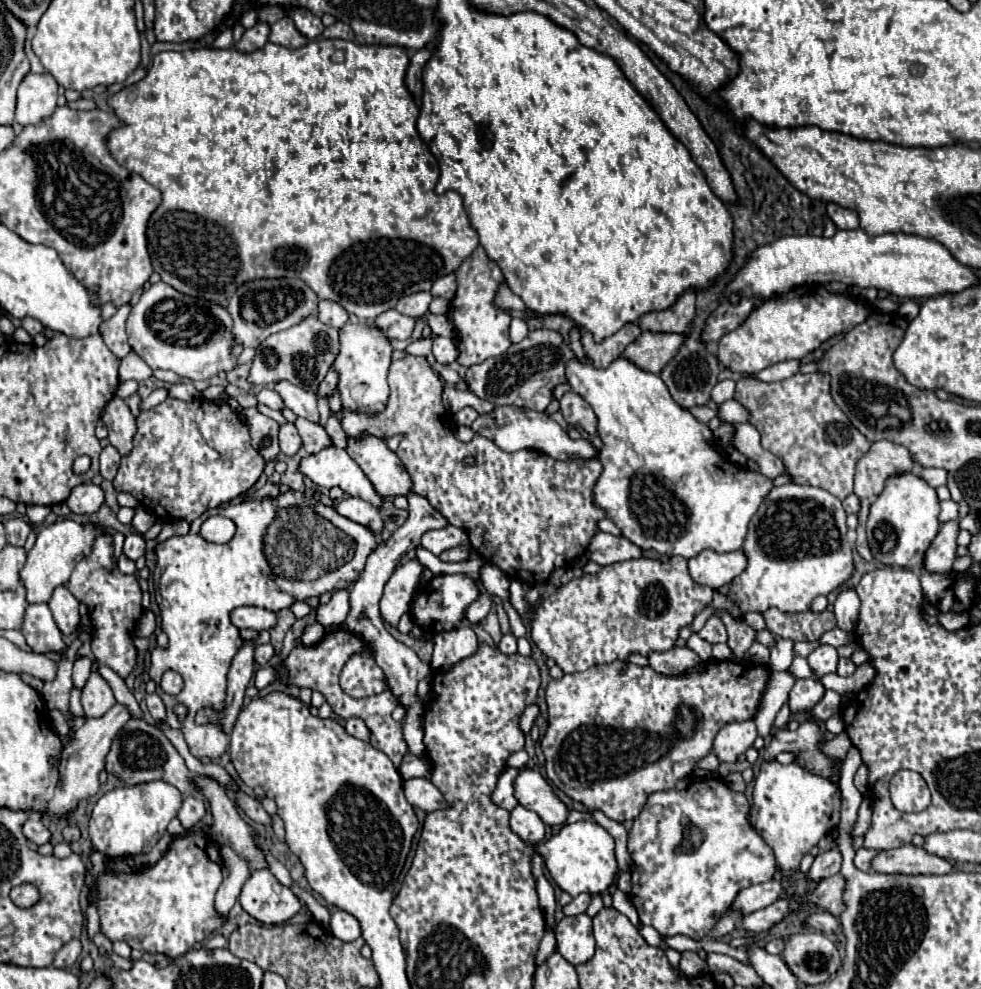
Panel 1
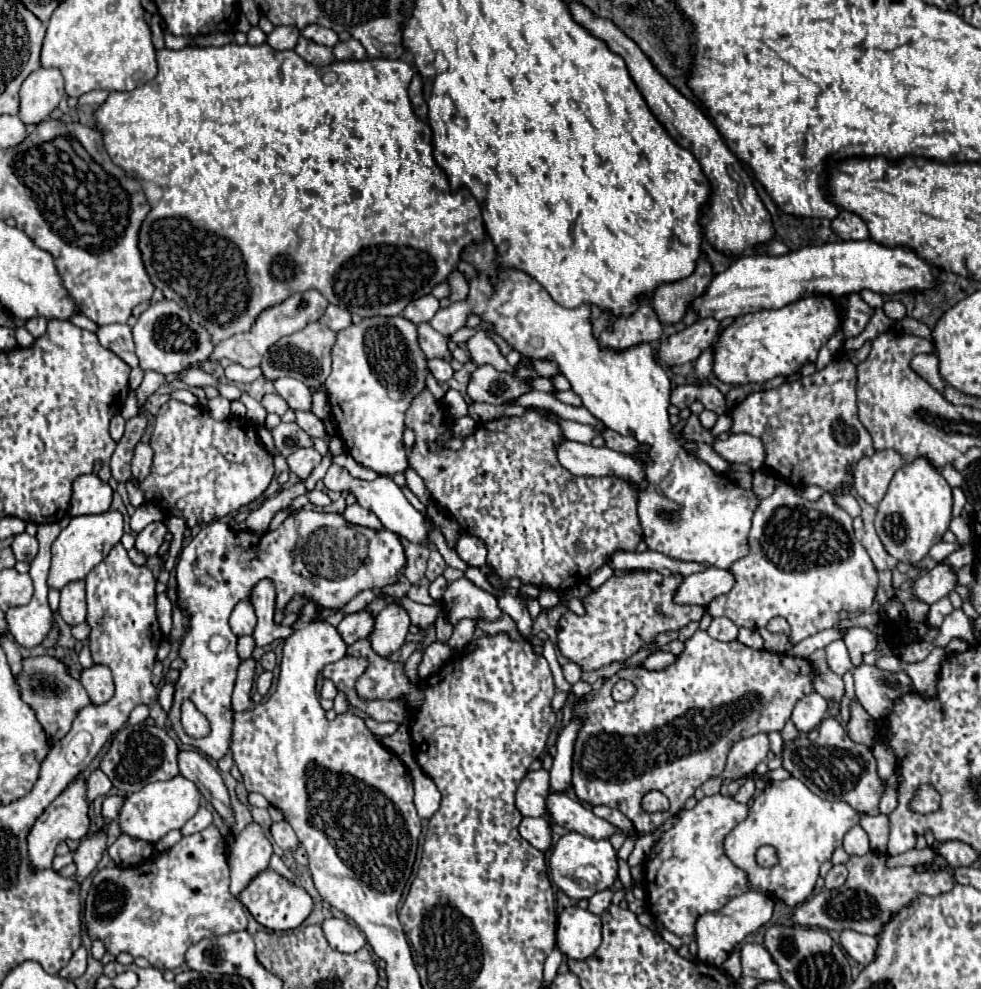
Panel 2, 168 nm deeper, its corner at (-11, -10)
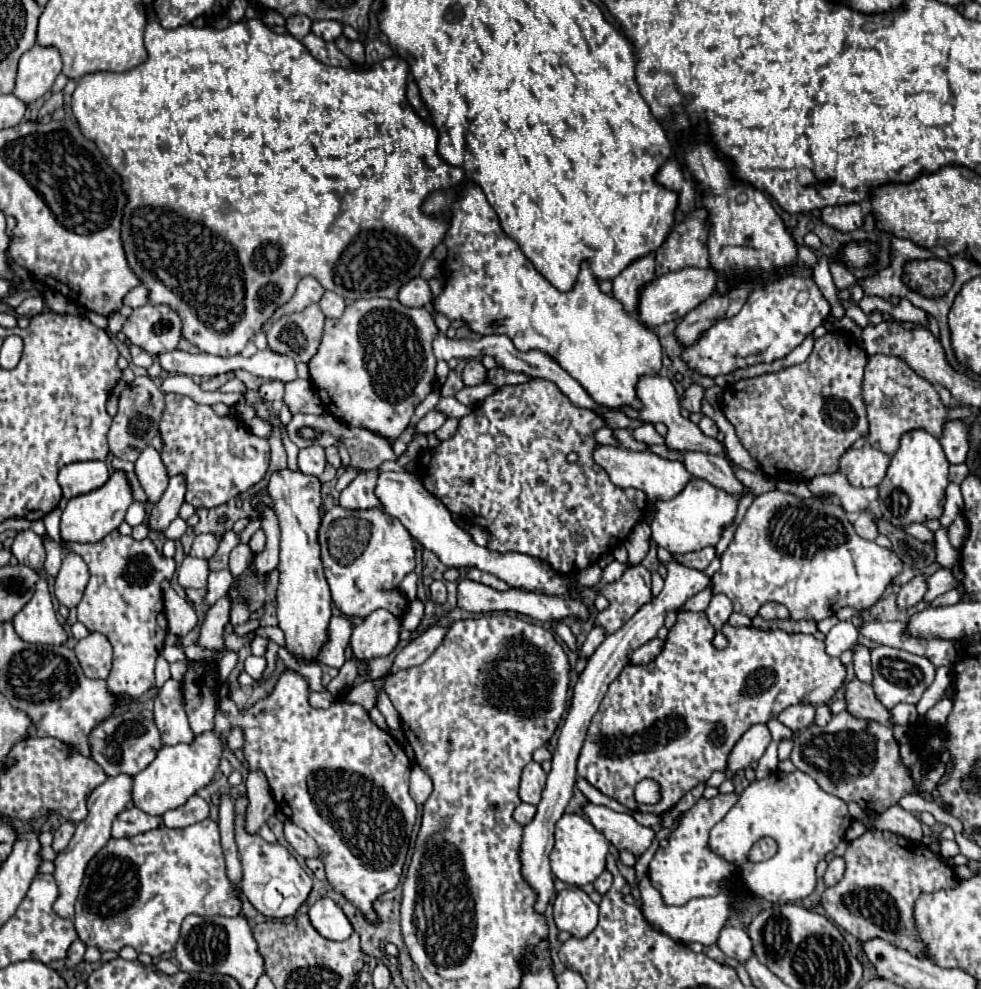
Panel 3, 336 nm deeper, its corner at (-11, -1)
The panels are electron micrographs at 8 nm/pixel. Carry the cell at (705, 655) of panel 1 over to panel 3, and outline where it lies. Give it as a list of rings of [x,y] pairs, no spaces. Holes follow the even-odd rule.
[[[710,583],[704,591],[700,591],[698,595],[694,595],[692,599],[688,599],[688,603],[686,603],[682,609],[684,609],[684,611],[686,611],[686,609],[688,609],[688,611],[704,611],[704,609],[708,607],[710,599],[712,599],[712,583]]]

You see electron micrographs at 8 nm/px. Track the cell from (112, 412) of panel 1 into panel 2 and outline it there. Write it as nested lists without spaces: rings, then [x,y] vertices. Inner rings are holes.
[[[140,442],[134,448],[134,458],[132,458],[132,476],[138,480],[144,480],[150,472],[150,464],[152,464],[152,448],[144,442]]]

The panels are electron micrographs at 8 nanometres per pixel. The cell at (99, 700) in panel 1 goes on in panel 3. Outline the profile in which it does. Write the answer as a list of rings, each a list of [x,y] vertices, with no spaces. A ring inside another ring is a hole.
[[[90,631],[76,643],[76,657],[86,677],[106,679],[112,669],[112,645],[102,633]]]

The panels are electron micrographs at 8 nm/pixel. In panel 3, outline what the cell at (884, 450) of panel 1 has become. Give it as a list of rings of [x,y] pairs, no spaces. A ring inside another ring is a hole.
[[[868,443],[862,445],[860,449],[848,449],[838,465],[840,471],[848,477],[848,483],[852,487],[876,487],[880,485],[880,481],[886,475],[890,457],[874,447],[870,447]]]

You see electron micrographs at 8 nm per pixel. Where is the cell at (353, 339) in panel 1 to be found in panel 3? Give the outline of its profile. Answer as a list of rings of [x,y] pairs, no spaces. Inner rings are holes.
[[[356,299],[346,307],[342,317],[326,319],[318,353],[308,361],[310,381],[324,409],[352,427],[366,427],[382,437],[398,439],[410,425],[414,409],[434,389],[434,333],[438,333],[438,327],[434,325],[434,317],[424,307],[410,309],[398,299]]]

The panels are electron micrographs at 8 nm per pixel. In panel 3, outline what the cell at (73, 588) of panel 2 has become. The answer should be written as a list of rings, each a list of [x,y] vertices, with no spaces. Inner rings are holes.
[[[66,553],[62,559],[60,573],[56,575],[54,583],[54,595],[60,601],[60,605],[76,607],[82,599],[82,593],[88,583],[88,567],[76,553]]]

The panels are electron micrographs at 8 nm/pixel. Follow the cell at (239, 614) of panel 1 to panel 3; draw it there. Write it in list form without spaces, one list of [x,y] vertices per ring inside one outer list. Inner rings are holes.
[[[236,599],[236,603],[232,605],[232,611],[230,611],[230,623],[232,623],[232,625],[246,623],[246,621],[248,621],[248,615],[250,615],[250,611],[248,611],[246,603],[242,603],[242,601]]]

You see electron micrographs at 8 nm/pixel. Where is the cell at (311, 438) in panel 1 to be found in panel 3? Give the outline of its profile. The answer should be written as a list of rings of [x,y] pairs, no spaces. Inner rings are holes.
[[[294,379],[286,383],[286,393],[284,393],[284,403],[288,405],[288,409],[292,413],[314,413],[320,415],[322,409],[322,401],[316,395],[314,387],[310,381],[306,379]]]

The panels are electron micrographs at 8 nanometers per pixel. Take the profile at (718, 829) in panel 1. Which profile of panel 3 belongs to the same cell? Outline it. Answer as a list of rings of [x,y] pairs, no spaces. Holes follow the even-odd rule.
[[[736,793],[716,795],[714,799],[700,799],[680,821],[676,831],[670,835],[668,845],[660,847],[650,863],[648,877],[652,885],[662,893],[664,903],[684,905],[694,897],[718,895],[728,887],[728,879],[736,873],[736,867],[708,849],[710,829],[732,809],[738,801]]]

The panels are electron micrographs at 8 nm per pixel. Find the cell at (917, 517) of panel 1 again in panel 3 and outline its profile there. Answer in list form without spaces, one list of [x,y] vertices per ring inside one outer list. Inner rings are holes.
[[[912,429],[900,437],[900,447],[892,455],[888,473],[880,485],[880,513],[894,527],[908,523],[922,523],[924,519],[940,519],[946,501],[948,461],[940,441],[924,429]]]

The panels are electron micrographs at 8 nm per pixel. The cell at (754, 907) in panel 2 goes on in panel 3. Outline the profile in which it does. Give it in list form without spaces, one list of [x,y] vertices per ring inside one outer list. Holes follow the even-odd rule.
[[[644,877],[640,881],[640,899],[642,899],[642,915],[644,921],[654,929],[660,931],[668,937],[672,937],[678,943],[702,943],[702,945],[712,945],[716,943],[724,923],[728,921],[728,917],[734,915],[732,909],[732,893],[730,891],[722,891],[714,897],[698,897],[698,899],[690,899],[686,905],[666,905],[662,901],[662,895],[658,893],[658,889],[652,887],[650,879]]]

